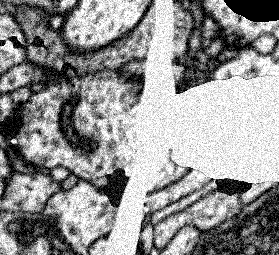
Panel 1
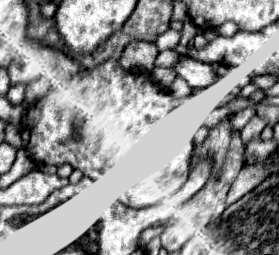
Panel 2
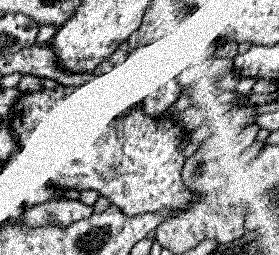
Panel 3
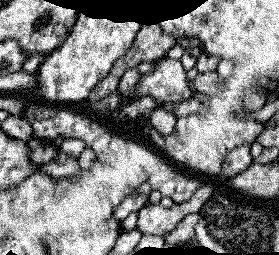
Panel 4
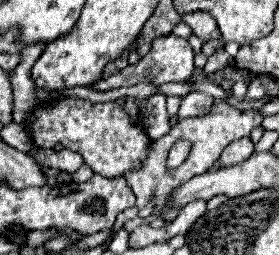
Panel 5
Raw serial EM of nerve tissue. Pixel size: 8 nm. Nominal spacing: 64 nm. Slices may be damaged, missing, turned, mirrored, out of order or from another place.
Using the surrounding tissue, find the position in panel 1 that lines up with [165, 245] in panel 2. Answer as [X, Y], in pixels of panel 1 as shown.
[157, 232]

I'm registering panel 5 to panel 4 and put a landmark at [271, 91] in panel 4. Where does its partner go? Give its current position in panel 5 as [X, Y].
[273, 80]

